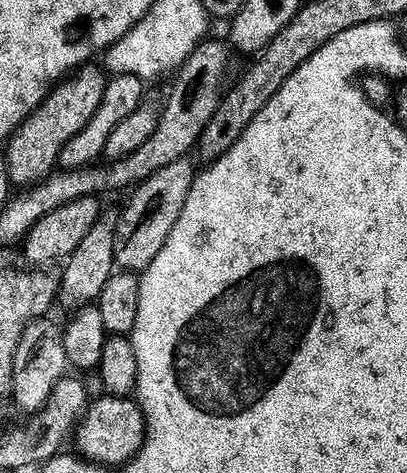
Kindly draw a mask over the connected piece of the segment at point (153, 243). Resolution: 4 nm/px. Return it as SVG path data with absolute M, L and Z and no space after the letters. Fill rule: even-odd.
M185 156L174 160L174 164L166 164L166 168L158 168L158 172L144 179L127 195L128 203L116 218L114 240L116 266L121 271L143 272L150 260L158 256L158 248L166 244L166 236L170 236L170 228L174 228L174 220L178 220L178 212L182 212L182 204L186 204L192 180L198 173L190 159Z

